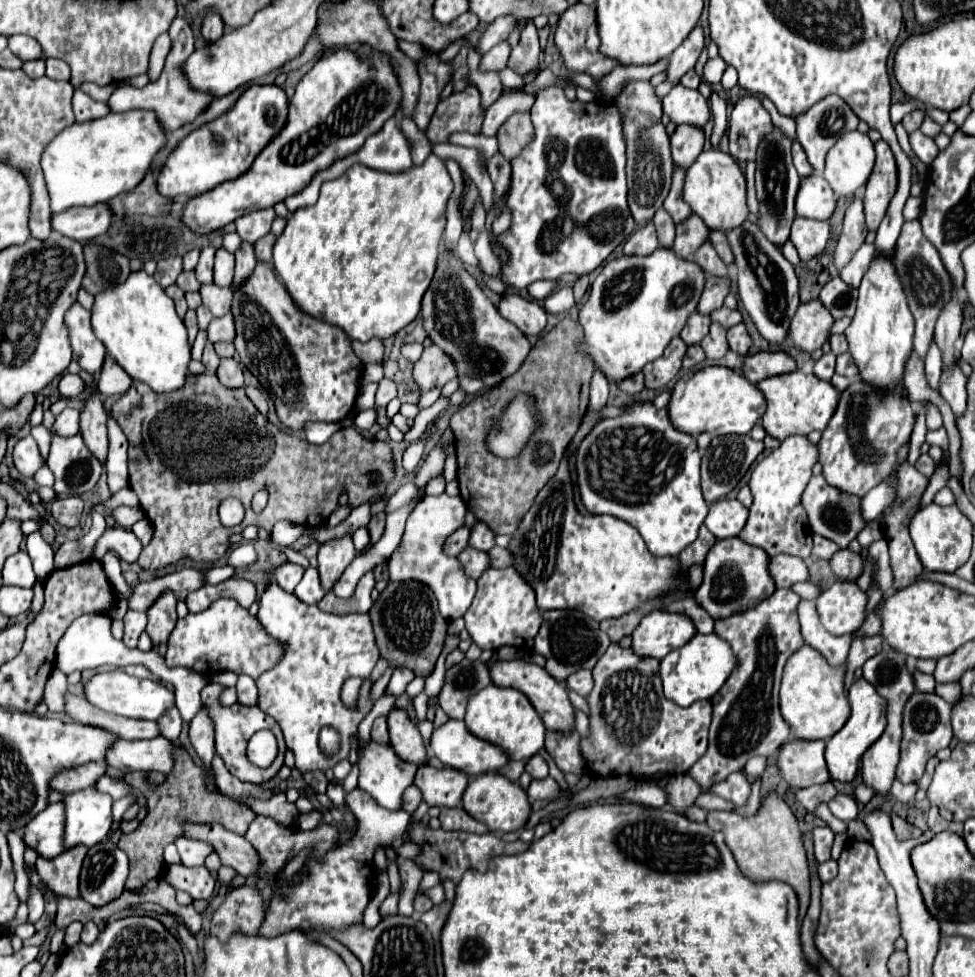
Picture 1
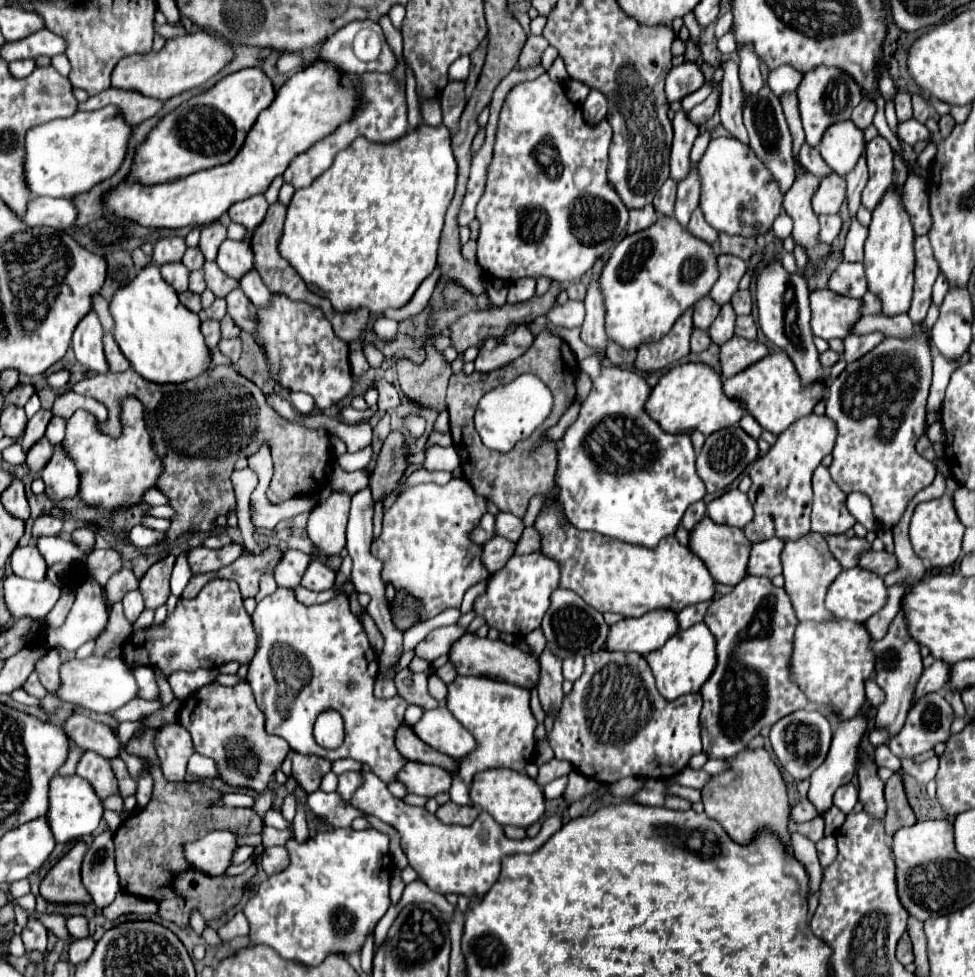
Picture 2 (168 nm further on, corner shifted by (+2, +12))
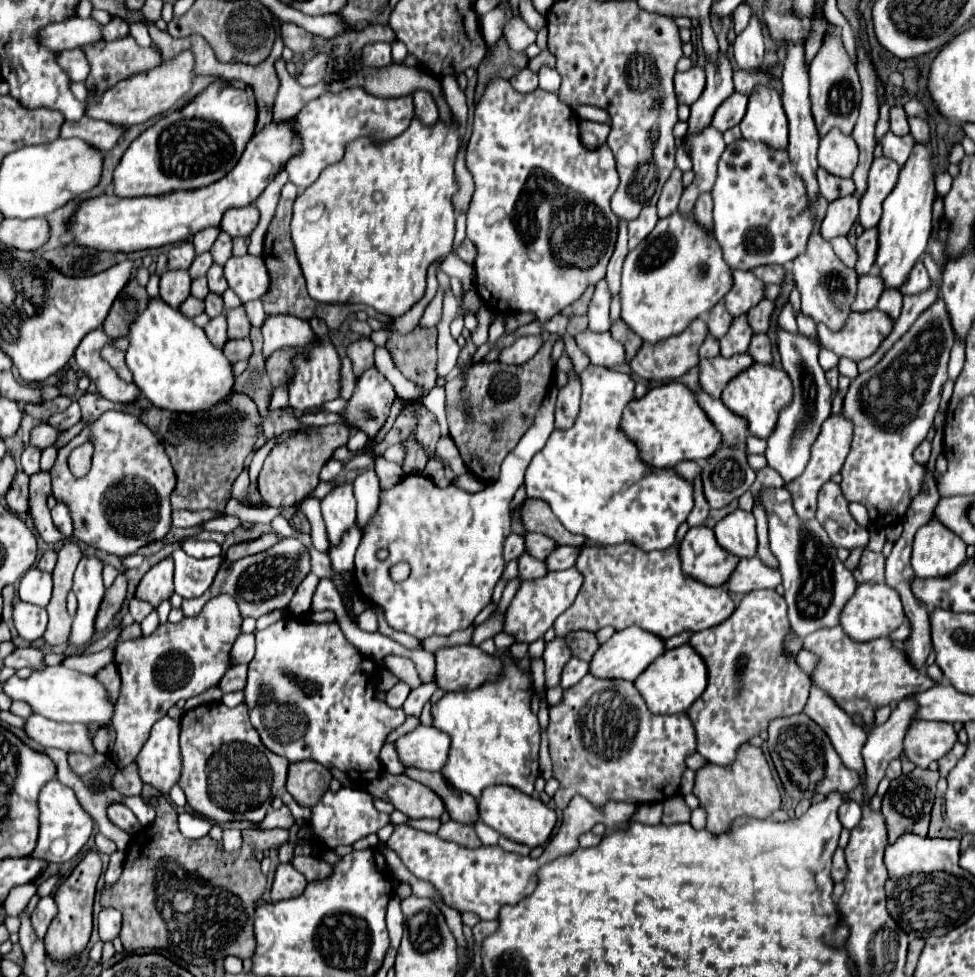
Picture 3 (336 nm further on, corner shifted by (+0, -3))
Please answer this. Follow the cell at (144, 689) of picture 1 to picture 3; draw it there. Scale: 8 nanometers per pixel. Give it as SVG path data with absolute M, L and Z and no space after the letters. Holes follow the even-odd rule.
M64 664L50 666L44 672L32 672L30 678L26 680L12 676L4 684L4 692L12 700L28 702L34 714L40 714L54 722L82 722L86 726L88 724L108 726L114 716L114 702L110 700L104 684L100 684L96 676L70 670Z

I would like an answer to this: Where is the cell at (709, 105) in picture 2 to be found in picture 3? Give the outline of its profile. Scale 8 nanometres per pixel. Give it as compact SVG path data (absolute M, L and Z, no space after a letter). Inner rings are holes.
M734 92L728 100L724 100L718 106L718 110L716 110L710 126L716 128L716 130L720 130L720 132L726 132L728 128L740 124L740 120L744 118L744 112L746 112L746 102L748 102L748 98L744 94Z

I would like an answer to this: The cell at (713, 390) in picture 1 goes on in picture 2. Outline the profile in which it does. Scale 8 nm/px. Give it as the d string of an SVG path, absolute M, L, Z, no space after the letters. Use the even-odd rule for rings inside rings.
M684 363L664 373L650 391L646 411L650 413L650 417L654 417L654 421L658 421L658 425L662 425L662 431L666 433L676 435L700 431L706 437L714 431L738 423L744 415L742 405L724 395L720 373L702 363Z

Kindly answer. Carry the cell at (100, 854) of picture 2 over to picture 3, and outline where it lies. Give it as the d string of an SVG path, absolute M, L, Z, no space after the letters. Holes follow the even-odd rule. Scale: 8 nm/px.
M102 908L98 914L98 930L100 930L100 940L108 942L114 940L120 934L122 926L122 916L114 908Z

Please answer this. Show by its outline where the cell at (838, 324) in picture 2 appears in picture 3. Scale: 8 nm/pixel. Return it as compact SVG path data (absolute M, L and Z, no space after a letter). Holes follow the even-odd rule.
M868 310L868 312L852 312L846 320L846 324L838 330L838 332L832 332L830 328L826 328L824 324L816 324L816 330L818 330L818 338L820 338L820 344L826 348L826 350L832 350L836 356L840 358L850 358L850 360L862 360L862 358L868 358L878 346L880 342L884 340L884 336L888 336L888 332L892 330L892 320L880 312L880 310Z

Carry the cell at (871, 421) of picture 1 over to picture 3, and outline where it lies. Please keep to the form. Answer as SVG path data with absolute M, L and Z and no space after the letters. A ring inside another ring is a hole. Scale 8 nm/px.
M938 300L872 370L858 374L850 382L844 396L842 416L854 424L854 438L840 470L840 486L848 502L866 506L876 526L902 520L912 500L924 490L926 468L914 460L912 452L934 424L942 388L948 380L946 364L952 346L952 326L948 324L944 302Z

